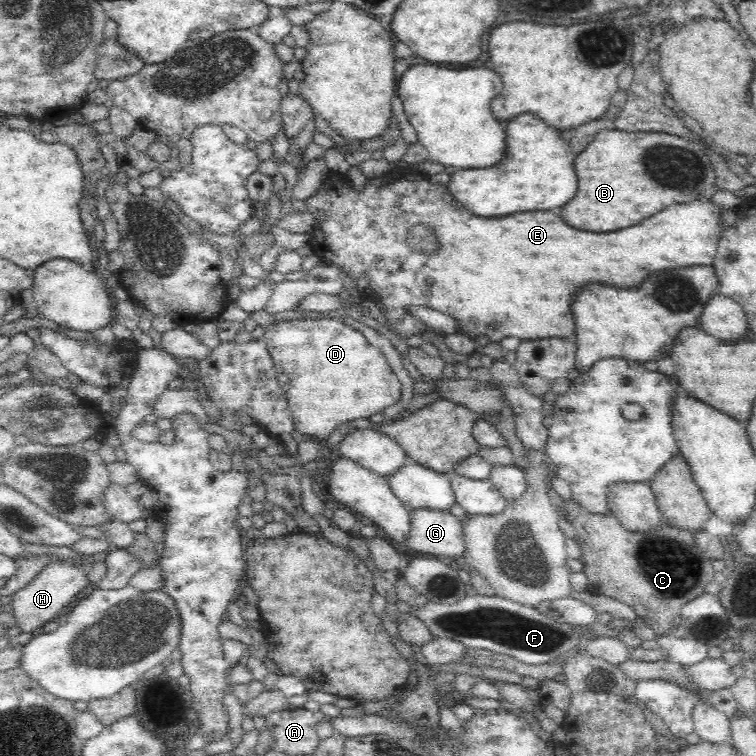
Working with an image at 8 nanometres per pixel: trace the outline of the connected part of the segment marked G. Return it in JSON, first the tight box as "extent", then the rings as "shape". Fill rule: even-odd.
{"extent":[403,508,466,563],"shape":[[[420,508],[410,510],[410,517],[412,517],[412,530],[410,530],[410,534],[404,542],[403,546],[406,546],[406,548],[412,548],[412,550],[418,550],[418,552],[424,552],[424,554],[432,554],[432,556],[450,563],[456,556],[462,556],[466,552],[462,522],[452,513]]]}

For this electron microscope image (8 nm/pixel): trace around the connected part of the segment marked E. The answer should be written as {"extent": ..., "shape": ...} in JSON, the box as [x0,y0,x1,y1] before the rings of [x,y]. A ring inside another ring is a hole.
{"extent":[304,170,724,343],"shape":[[[400,170],[398,172],[386,172],[386,174],[380,177],[370,178],[366,182],[365,192],[356,193],[350,182],[345,178],[344,175],[336,172],[328,173],[328,177],[322,182],[322,187],[319,188],[310,196],[310,198],[304,200],[306,203],[307,210],[316,217],[321,215],[322,222],[317,223],[316,226],[311,230],[310,247],[313,249],[313,253],[318,256],[321,262],[326,262],[341,268],[347,272],[347,276],[350,276],[352,280],[365,280],[367,288],[369,288],[368,295],[369,300],[374,300],[377,304],[382,306],[384,310],[384,320],[390,328],[391,334],[400,336],[400,338],[412,338],[416,334],[422,334],[428,330],[428,324],[419,320],[415,314],[411,312],[411,307],[426,307],[432,308],[442,314],[446,314],[452,318],[455,329],[467,336],[468,338],[478,338],[478,336],[486,336],[489,342],[499,342],[506,336],[514,336],[514,338],[520,338],[520,340],[536,340],[542,338],[564,338],[576,343],[576,326],[574,312],[572,312],[572,304],[574,304],[574,298],[576,294],[580,292],[580,288],[584,288],[586,284],[592,284],[592,282],[604,282],[610,286],[616,286],[616,288],[636,288],[640,286],[648,276],[656,274],[656,272],[666,272],[666,270],[678,270],[678,268],[694,268],[694,266],[713,266],[714,258],[717,254],[718,240],[722,237],[724,232],[724,222],[722,222],[722,206],[714,204],[712,200],[692,200],[690,202],[682,204],[674,204],[670,208],[664,208],[662,212],[642,220],[642,224],[636,224],[634,228],[624,228],[622,232],[604,232],[604,234],[596,234],[596,232],[582,232],[582,230],[576,230],[576,228],[570,228],[558,214],[554,212],[526,212],[518,213],[516,215],[506,215],[506,220],[486,220],[480,219],[472,213],[466,211],[462,206],[458,205],[454,198],[450,195],[446,185],[439,185],[430,182],[430,176],[418,178],[416,174],[414,176],[404,176]],[[416,225],[428,225],[434,227],[437,233],[437,240],[439,240],[438,252],[433,256],[418,255],[412,253],[408,246],[405,245],[405,234],[409,228]]]}

